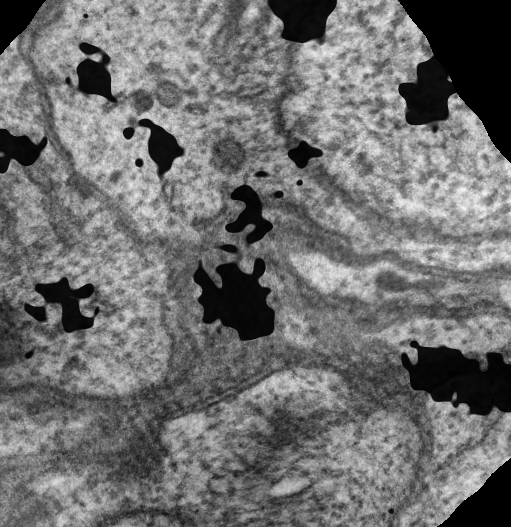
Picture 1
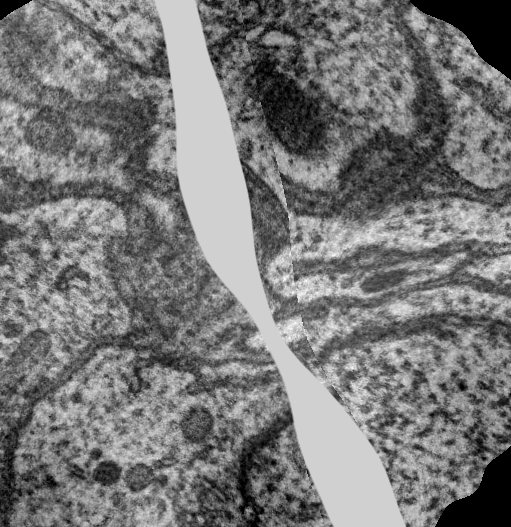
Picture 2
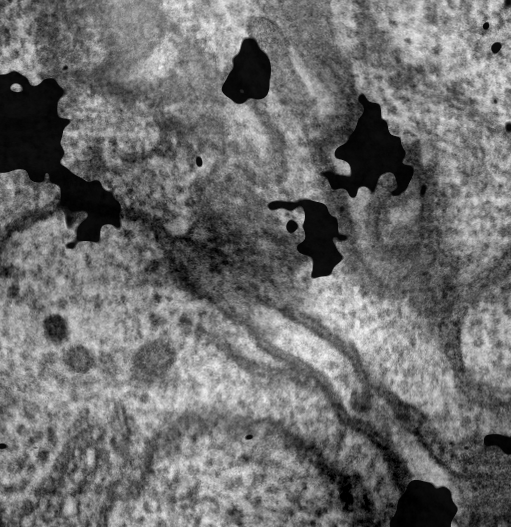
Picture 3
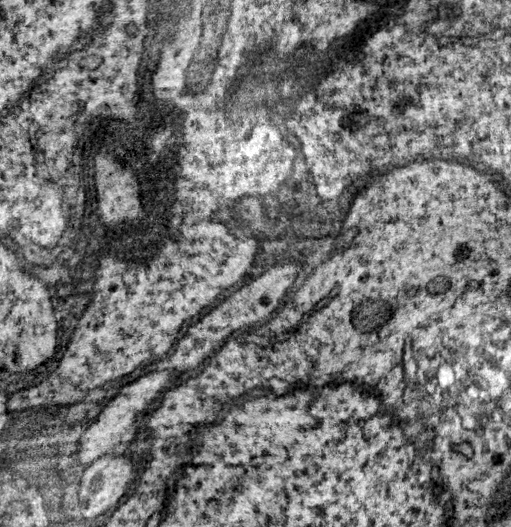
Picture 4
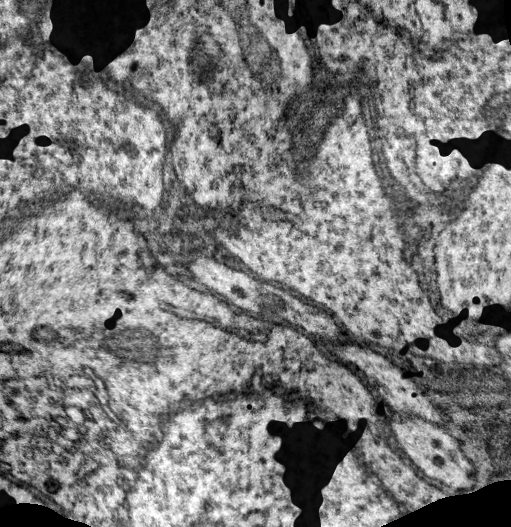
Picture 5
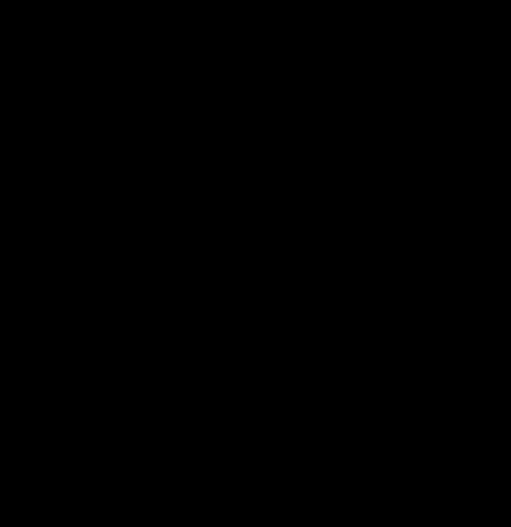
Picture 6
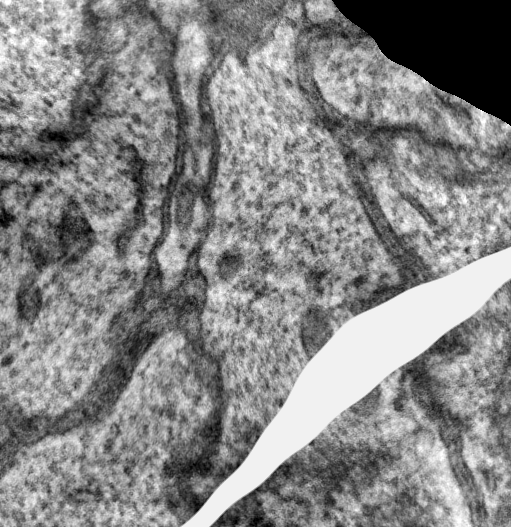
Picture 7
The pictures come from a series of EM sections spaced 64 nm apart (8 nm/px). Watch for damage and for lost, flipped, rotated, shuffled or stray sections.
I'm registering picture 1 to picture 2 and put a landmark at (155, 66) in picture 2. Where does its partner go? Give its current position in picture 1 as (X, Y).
(152, 520)

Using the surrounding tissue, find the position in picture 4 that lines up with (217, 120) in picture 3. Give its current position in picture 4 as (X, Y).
(268, 81)

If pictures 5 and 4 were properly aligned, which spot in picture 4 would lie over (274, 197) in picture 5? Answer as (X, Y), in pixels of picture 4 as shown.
(193, 201)

